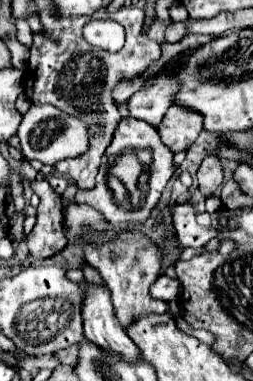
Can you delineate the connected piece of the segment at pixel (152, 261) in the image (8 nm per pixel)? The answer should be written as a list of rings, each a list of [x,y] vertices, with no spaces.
[[[121,233],[113,237],[113,241],[105,243],[103,247],[95,247],[87,243],[83,245],[83,251],[85,251],[87,263],[95,267],[105,279],[113,297],[115,315],[123,329],[127,329],[129,321],[135,317],[143,317],[147,313],[165,313],[167,303],[149,297],[149,287],[159,275],[161,251],[143,233]]]

